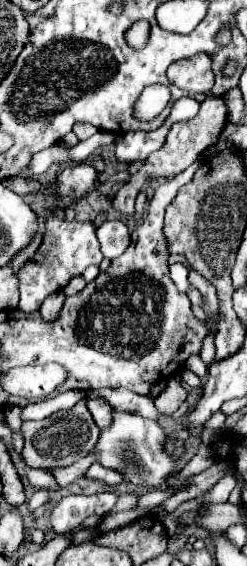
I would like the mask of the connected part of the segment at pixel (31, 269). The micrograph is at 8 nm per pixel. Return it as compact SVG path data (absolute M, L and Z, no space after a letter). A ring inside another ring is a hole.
M48 218L46 220L46 234L44 234L44 240L42 240L38 252L22 268L18 310L22 310L22 312L38 310L46 296L60 292L70 282L71 278L78 276L88 266L92 266L92 252L96 254L94 266L98 266L104 260L104 256L98 248L98 238L94 234L92 222ZM50 278L52 278L52 282L50 282Z

